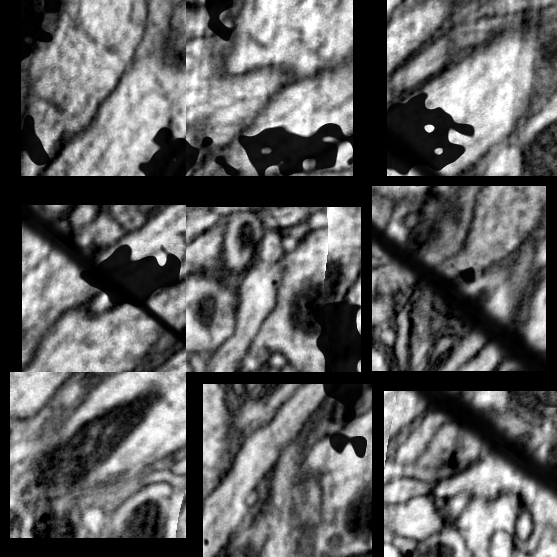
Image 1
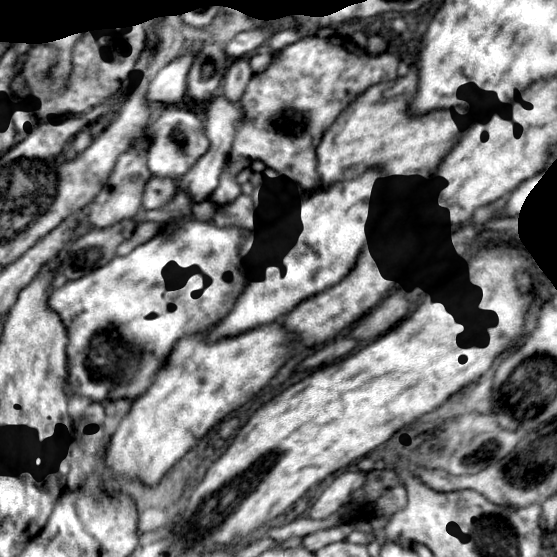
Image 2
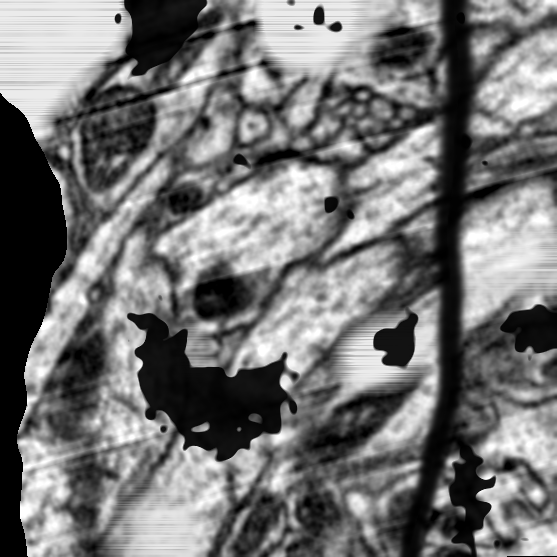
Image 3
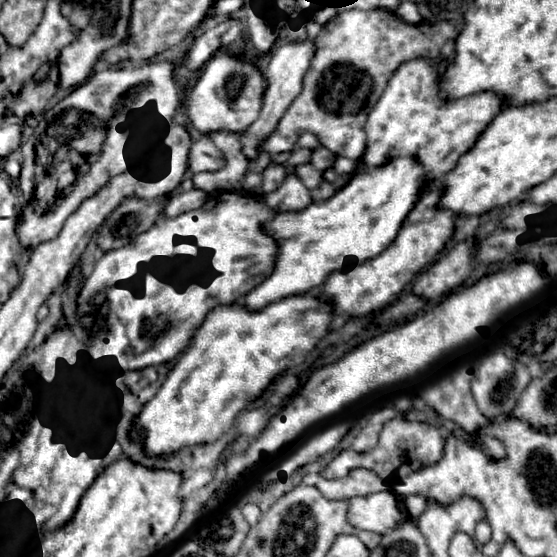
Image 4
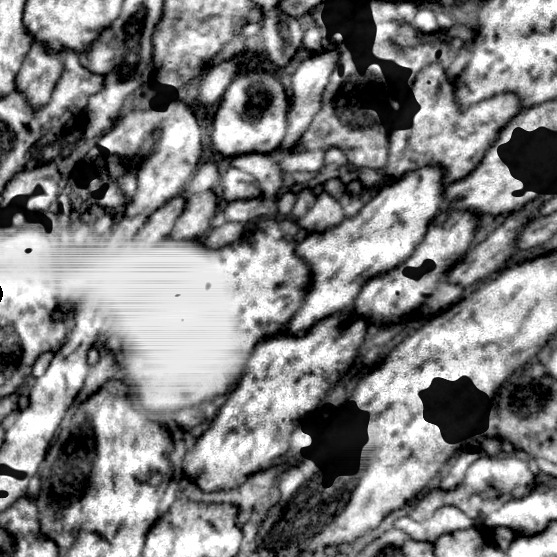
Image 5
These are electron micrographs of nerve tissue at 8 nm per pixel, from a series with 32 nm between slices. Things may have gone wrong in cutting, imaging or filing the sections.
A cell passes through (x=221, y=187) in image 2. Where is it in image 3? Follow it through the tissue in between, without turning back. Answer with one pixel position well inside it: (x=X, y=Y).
(x=327, y=127)

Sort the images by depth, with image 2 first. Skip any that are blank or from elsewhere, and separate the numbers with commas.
2, 3, 1, 4, 5

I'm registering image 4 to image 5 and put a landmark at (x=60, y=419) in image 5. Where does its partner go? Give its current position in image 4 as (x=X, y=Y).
(x=5, y=372)

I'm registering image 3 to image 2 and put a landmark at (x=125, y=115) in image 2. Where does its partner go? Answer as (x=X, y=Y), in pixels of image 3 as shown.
(x=217, y=38)

